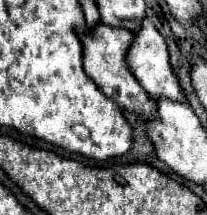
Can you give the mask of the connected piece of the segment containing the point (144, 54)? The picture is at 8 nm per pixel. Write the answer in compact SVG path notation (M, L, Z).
M145 20L141 24L141 28L135 32L133 42L131 42L131 50L127 50L127 66L131 66L133 76L139 80L139 84L143 86L143 90L147 94L165 96L165 98L175 100L175 102L187 102L187 98L185 98L185 94L183 94L183 90L179 86L179 80L171 70L167 44L165 44L163 36L157 32L157 28L153 26L151 20Z

